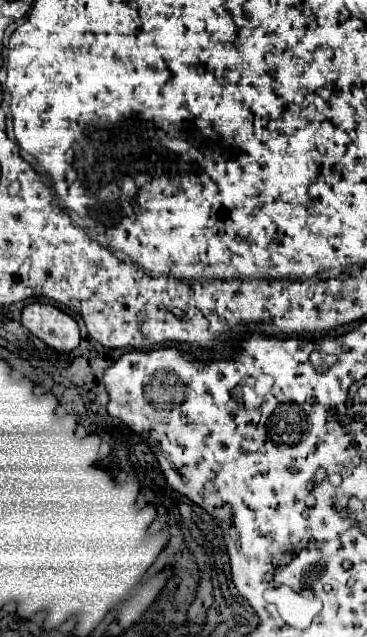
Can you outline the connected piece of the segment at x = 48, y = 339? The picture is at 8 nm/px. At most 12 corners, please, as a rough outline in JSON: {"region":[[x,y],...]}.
{"region":[[46,303],[22,309],[22,325],[56,351],[80,343],[78,323]]}

